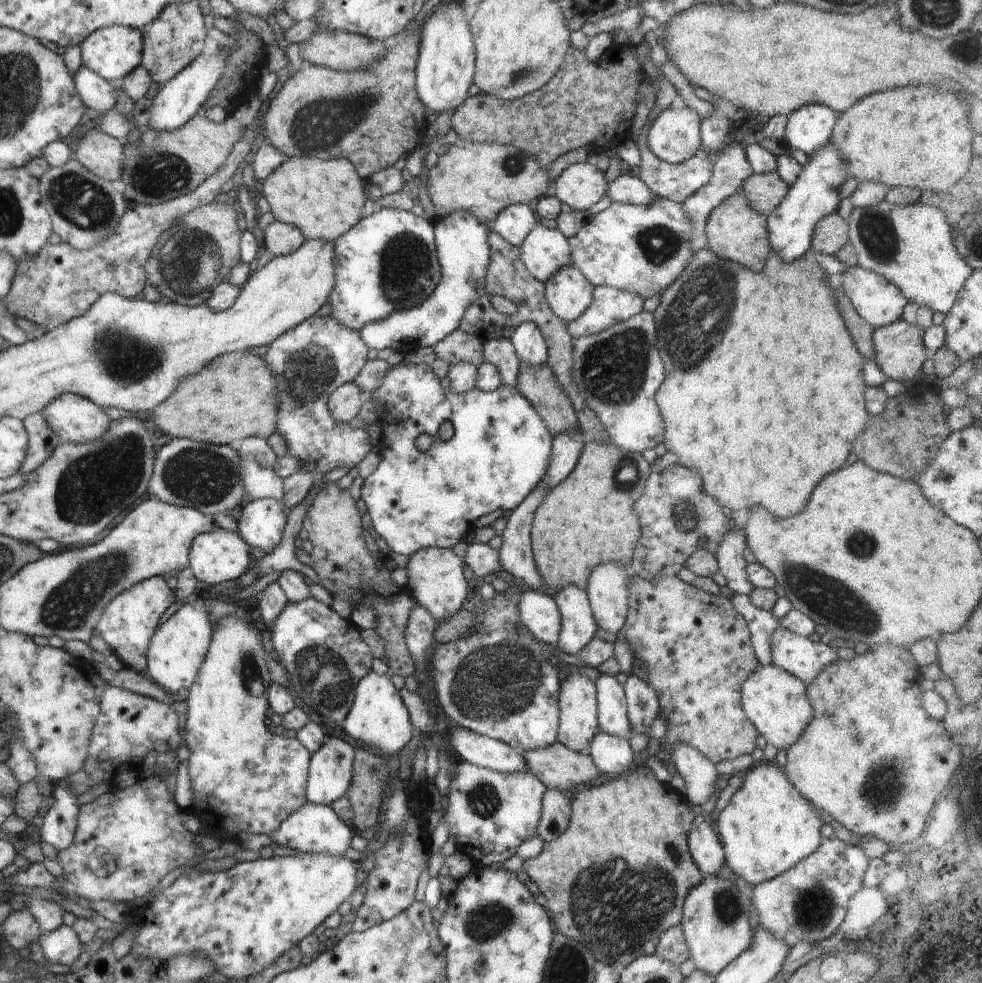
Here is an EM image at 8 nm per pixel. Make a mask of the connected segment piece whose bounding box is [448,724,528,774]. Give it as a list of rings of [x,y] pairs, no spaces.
[[[454,726],[449,728],[448,742],[461,761],[502,774],[528,772],[523,754],[504,742]]]

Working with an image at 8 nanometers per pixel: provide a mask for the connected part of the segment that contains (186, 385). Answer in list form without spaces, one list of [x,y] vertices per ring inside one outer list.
[[[234,352],[218,356],[196,376],[180,380],[176,390],[157,408],[154,423],[159,438],[192,438],[218,446],[235,446],[249,437],[268,439],[276,429],[278,384],[268,362],[252,352]]]

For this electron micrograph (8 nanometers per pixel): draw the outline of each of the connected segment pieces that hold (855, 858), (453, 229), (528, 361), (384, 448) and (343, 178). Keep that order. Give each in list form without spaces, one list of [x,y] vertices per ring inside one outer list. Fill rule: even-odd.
[[[824,837],[820,847],[811,856],[800,860],[796,866],[792,866],[777,878],[756,884],[752,891],[748,891],[751,910],[754,909],[757,916],[757,928],[764,928],[776,940],[784,940],[791,947],[802,940],[812,944],[826,940],[844,922],[848,900],[862,888],[869,860],[862,848],[846,844],[834,837]]]
[[[452,212],[450,216],[435,220],[433,234],[442,274],[436,290],[418,308],[394,312],[384,320],[366,324],[359,334],[368,349],[380,351],[392,348],[404,356],[420,348],[434,346],[458,329],[458,322],[463,320],[466,308],[484,294],[484,276],[490,263],[490,230],[486,224],[478,222],[470,216],[470,212]]]
[[[532,322],[520,324],[515,328],[511,342],[520,364],[542,366],[547,363],[548,346],[536,324],[532,324]]]
[[[404,361],[390,367],[386,376],[384,376],[384,380],[382,380],[382,384],[376,388],[376,391],[370,392],[368,395],[369,398],[372,398],[372,402],[378,408],[382,408],[383,411],[380,418],[382,436],[378,445],[382,460],[379,462],[376,470],[364,480],[361,499],[366,503],[366,507],[368,507],[367,513],[372,519],[374,531],[385,541],[390,553],[394,552],[396,554],[412,556],[420,548],[453,549],[459,541],[463,540],[465,534],[469,534],[476,528],[476,522],[478,522],[480,517],[484,517],[495,510],[502,510],[507,515],[514,508],[517,508],[532,493],[532,490],[542,480],[542,476],[548,472],[550,467],[550,452],[552,452],[553,438],[550,436],[550,432],[548,432],[544,422],[542,422],[542,418],[530,406],[530,402],[525,400],[524,396],[519,394],[515,388],[501,385],[492,392],[482,392],[482,390],[478,390],[475,387],[472,390],[468,390],[468,392],[464,392],[464,394],[458,394],[454,390],[444,390],[440,380],[441,378],[438,378],[430,370],[430,366],[420,363],[410,364]],[[446,421],[452,424],[454,434],[450,440],[444,441],[440,438],[438,431],[442,423]],[[422,434],[428,434],[432,439],[430,447],[424,452],[420,451],[416,446],[416,439],[422,436]]]
[[[310,157],[288,158],[288,162],[278,166],[270,176],[262,181],[262,195],[270,204],[275,221],[292,224],[298,228],[305,241],[326,240],[326,242],[335,242],[364,217],[369,205],[365,194],[364,180],[358,176],[352,162],[344,160],[344,158],[334,158],[334,160]]]

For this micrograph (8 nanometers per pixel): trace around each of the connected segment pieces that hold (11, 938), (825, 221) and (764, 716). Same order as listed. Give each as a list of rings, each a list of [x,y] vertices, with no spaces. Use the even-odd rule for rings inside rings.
[[[29,910],[13,911],[2,925],[2,930],[6,935],[6,940],[16,952],[26,949],[35,944],[39,944],[37,918],[32,918],[33,914]]]
[[[835,212],[816,222],[811,246],[814,251],[825,254],[827,257],[833,257],[844,244],[849,242],[848,236],[848,221]]]
[[[773,664],[760,665],[754,674],[746,678],[741,687],[741,706],[759,735],[776,750],[788,750],[814,718],[814,708],[808,699],[806,685]]]

